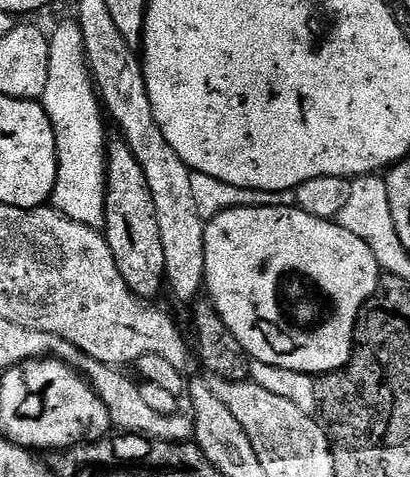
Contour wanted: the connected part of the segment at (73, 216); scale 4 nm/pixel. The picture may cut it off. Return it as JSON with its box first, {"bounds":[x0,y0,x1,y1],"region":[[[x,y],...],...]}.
{"bounds":[43,19,107,228],"region":[[[72,19],[65,20],[48,41],[49,73],[43,103],[57,143],[57,181],[51,204],[67,219],[97,228],[105,223],[107,139],[101,126],[103,108],[87,63],[81,28]]]}

